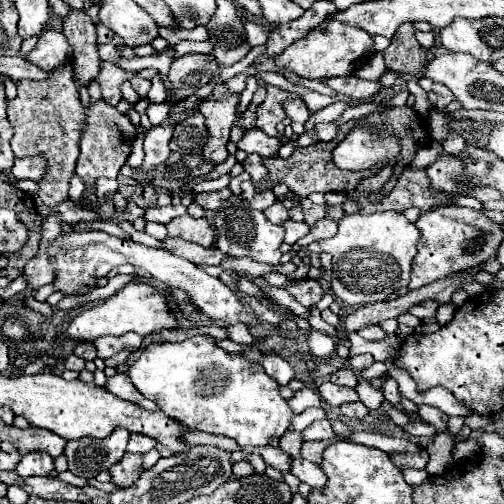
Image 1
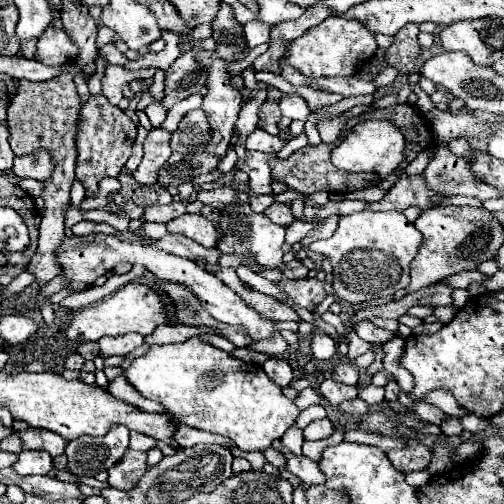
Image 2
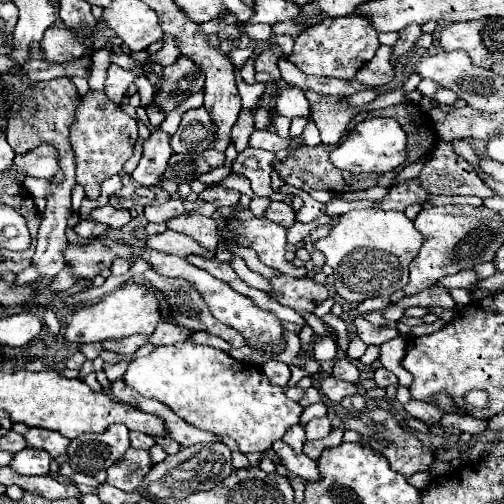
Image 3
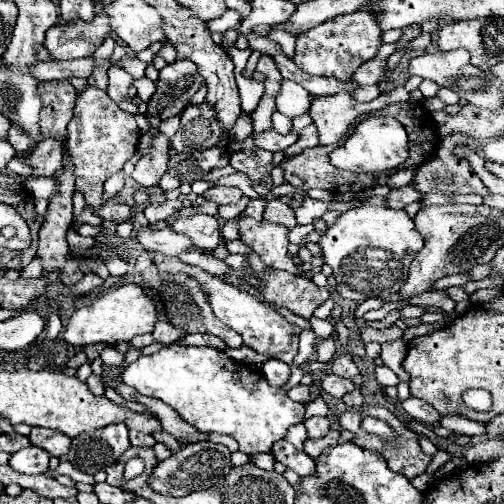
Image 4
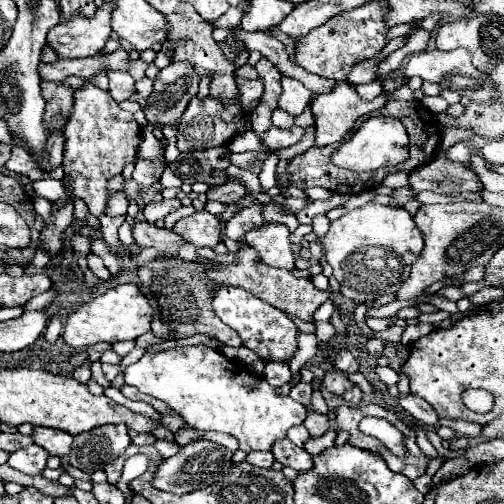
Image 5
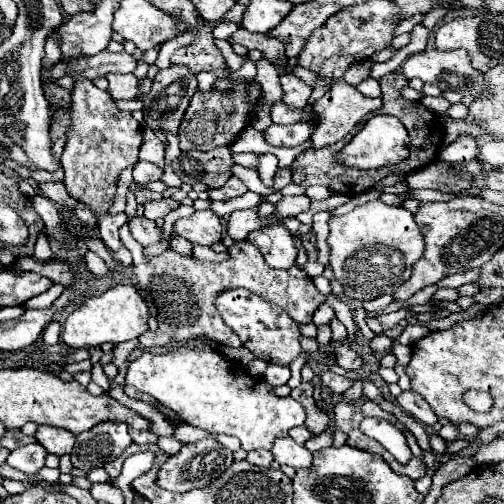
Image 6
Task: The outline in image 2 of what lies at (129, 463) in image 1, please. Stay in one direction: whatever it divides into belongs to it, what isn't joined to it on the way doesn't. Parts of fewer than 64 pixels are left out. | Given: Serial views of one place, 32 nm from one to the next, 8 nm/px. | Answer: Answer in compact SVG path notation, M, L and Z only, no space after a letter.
M126 450L124 458L116 462L112 468L108 468L108 484L120 490L132 490L146 470L146 452Z

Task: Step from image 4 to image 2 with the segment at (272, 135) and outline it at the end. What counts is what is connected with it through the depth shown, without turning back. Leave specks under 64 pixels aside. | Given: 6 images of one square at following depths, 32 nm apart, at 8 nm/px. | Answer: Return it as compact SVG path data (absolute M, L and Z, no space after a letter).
M256 128L246 140L246 150L260 150L260 152L276 154L278 150L282 150L286 146L286 142L288 140L284 140L280 136L272 136L272 134L266 134L262 128Z

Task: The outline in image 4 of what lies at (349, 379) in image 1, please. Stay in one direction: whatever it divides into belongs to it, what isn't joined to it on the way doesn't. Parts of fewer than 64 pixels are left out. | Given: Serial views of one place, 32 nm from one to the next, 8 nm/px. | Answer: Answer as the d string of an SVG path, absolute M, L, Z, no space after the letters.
M336 354L332 360L332 372L344 378L354 378L358 374L358 366L350 354Z

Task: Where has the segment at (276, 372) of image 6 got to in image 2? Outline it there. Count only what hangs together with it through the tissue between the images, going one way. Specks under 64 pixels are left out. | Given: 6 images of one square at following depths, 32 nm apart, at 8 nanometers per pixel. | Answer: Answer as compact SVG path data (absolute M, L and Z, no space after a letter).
M268 358L264 364L262 364L262 368L264 368L264 372L268 374L268 378L272 380L272 382L276 382L278 386L288 386L290 384L290 380L292 380L292 368L290 368L290 364L286 362L286 360L282 360L282 358Z

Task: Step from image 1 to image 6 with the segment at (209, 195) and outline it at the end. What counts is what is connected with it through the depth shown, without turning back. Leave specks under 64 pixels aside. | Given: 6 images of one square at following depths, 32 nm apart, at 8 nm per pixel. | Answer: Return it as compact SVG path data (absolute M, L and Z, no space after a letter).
M232 176L222 188L208 190L208 192L210 192L210 200L230 200L230 198L246 194L246 184L240 182L236 176Z

